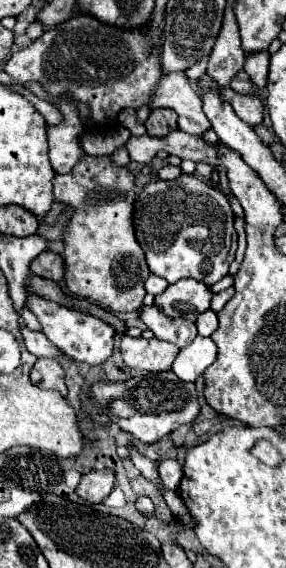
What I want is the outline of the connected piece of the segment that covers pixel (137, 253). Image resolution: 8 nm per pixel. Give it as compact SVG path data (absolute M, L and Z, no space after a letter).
M85 154L69 174L57 174L53 178L53 196L57 202L73 210L71 220L63 230L63 264L65 264L65 286L69 292L93 300L111 312L135 312L143 304L145 280L151 274L145 262L143 248L135 238L133 228L133 204L137 198L135 174L127 166L115 166L111 156L89 156Z

